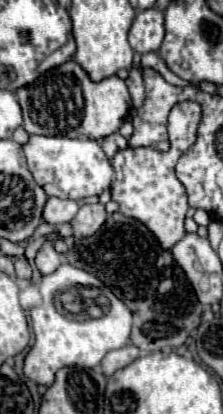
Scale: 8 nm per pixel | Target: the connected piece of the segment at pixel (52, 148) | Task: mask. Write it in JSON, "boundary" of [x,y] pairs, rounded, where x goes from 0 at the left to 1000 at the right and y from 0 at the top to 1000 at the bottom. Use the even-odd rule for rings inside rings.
{"boundary":[[[135,326],[135,341],[108,350],[108,370],[152,437],[206,461],[215,476],[359,486],[377,476],[457,471],[457,461],[493,457],[511,403],[493,399],[439,341]]]}

